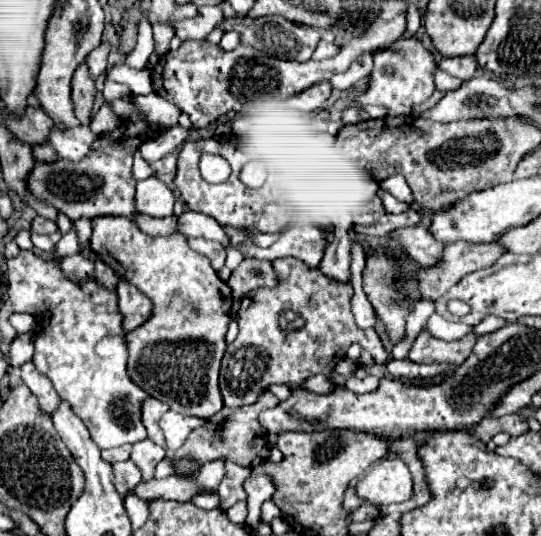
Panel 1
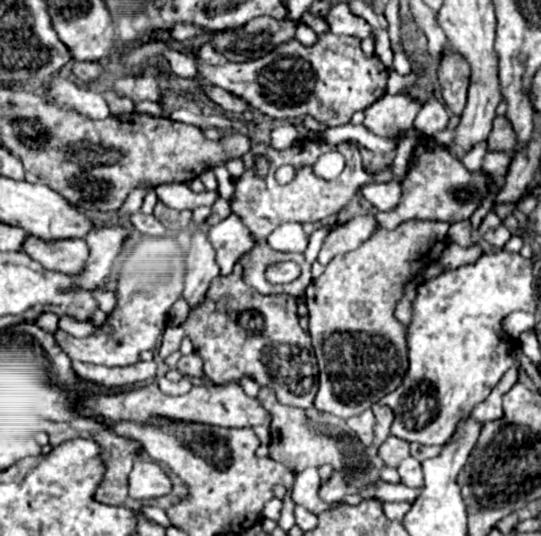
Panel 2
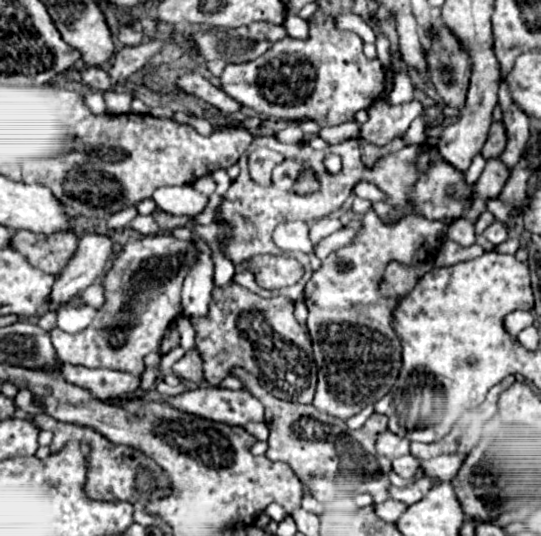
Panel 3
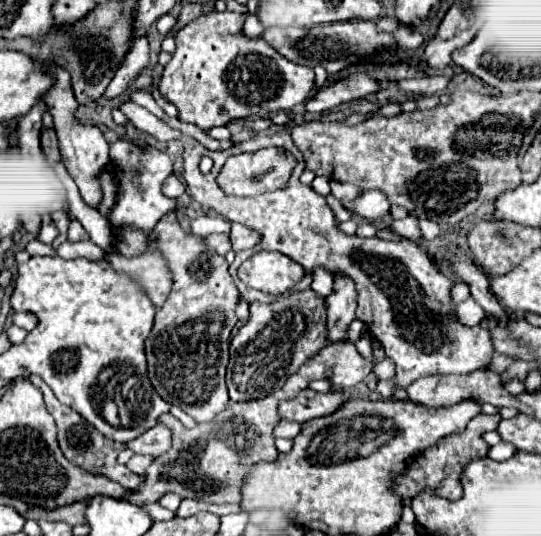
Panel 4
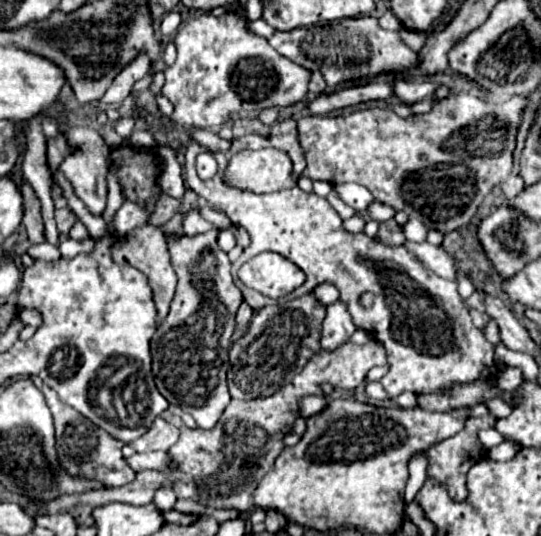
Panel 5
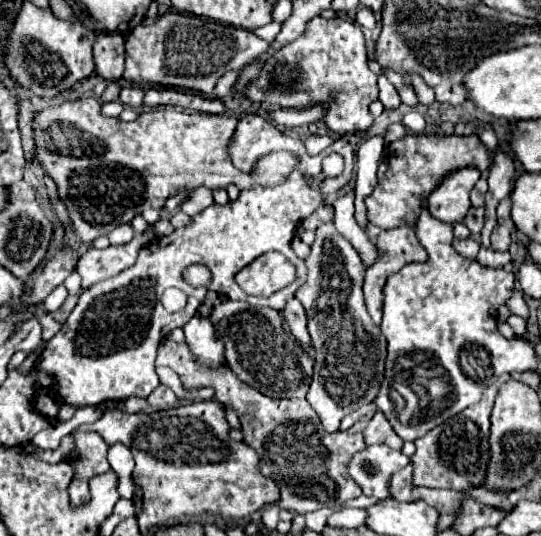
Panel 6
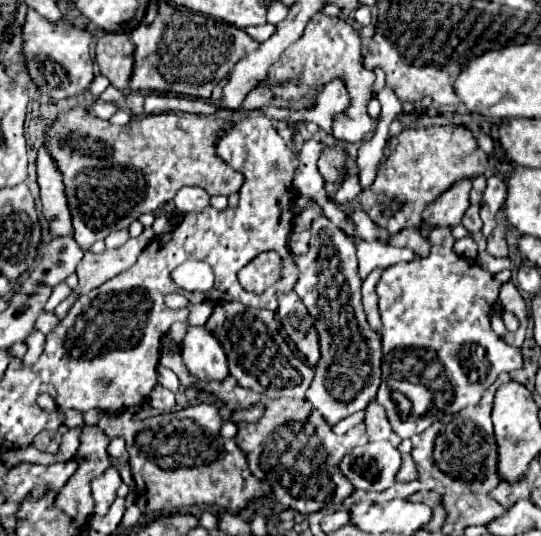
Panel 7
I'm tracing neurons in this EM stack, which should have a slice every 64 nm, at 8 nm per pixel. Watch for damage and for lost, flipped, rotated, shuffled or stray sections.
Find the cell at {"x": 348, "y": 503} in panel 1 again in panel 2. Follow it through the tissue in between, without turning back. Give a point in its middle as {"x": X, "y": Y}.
{"x": 120, "y": 454}

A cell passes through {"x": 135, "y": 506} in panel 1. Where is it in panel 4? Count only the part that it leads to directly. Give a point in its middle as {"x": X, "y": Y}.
{"x": 155, "y": 511}

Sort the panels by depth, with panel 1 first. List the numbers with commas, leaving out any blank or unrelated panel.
1, 2, 3, 4, 5, 6, 7

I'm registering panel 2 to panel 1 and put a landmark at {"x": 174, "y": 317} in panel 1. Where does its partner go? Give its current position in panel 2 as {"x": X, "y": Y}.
{"x": 366, "y": 317}

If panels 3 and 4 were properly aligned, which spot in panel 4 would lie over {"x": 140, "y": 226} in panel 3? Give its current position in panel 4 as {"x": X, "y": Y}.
{"x": 400, "y": 226}

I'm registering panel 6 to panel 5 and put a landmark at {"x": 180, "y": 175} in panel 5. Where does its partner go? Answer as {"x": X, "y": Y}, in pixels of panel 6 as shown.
{"x": 360, "y": 175}

